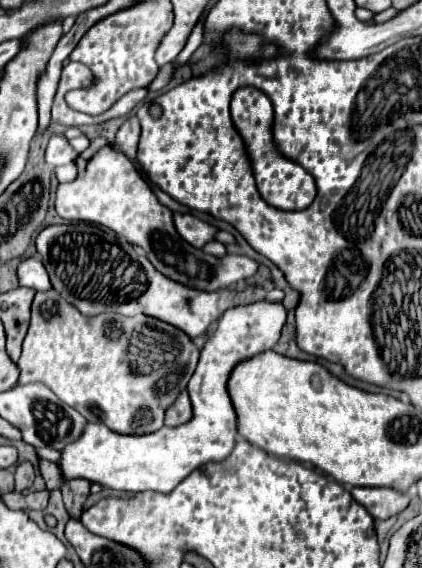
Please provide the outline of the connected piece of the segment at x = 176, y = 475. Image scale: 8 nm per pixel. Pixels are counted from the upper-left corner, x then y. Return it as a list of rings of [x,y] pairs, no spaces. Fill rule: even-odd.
[[[256,301],[244,307],[228,309],[220,317],[214,335],[206,341],[198,367],[188,383],[194,407],[192,419],[184,425],[162,427],[160,431],[148,435],[120,435],[100,423],[88,423],[82,437],[62,451],[58,465],[64,479],[82,477],[118,491],[138,493],[152,489],[168,493],[194,469],[200,469],[206,463],[224,461],[232,453],[238,439],[236,409],[232,407],[232,399],[228,395],[230,373],[238,363],[272,349],[280,339],[286,317],[286,307],[270,301]]]

